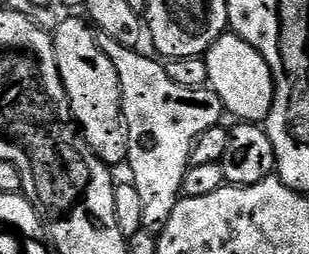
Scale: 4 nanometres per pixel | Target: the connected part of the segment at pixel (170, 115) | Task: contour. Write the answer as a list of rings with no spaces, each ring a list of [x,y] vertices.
[[[98,34],[99,46],[105,55],[117,67],[117,79],[123,96],[123,123],[127,126],[127,160],[126,168],[131,168],[130,184],[137,187],[137,195],[141,195],[141,211],[143,212],[143,228],[151,233],[159,234],[169,223],[173,215],[173,207],[177,207],[183,192],[183,180],[191,165],[191,152],[201,134],[220,124],[225,117],[221,99],[210,87],[202,89],[186,89],[173,79],[169,79],[166,68],[154,56],[146,57],[139,49],[121,47],[117,39],[109,39],[109,35]]]

